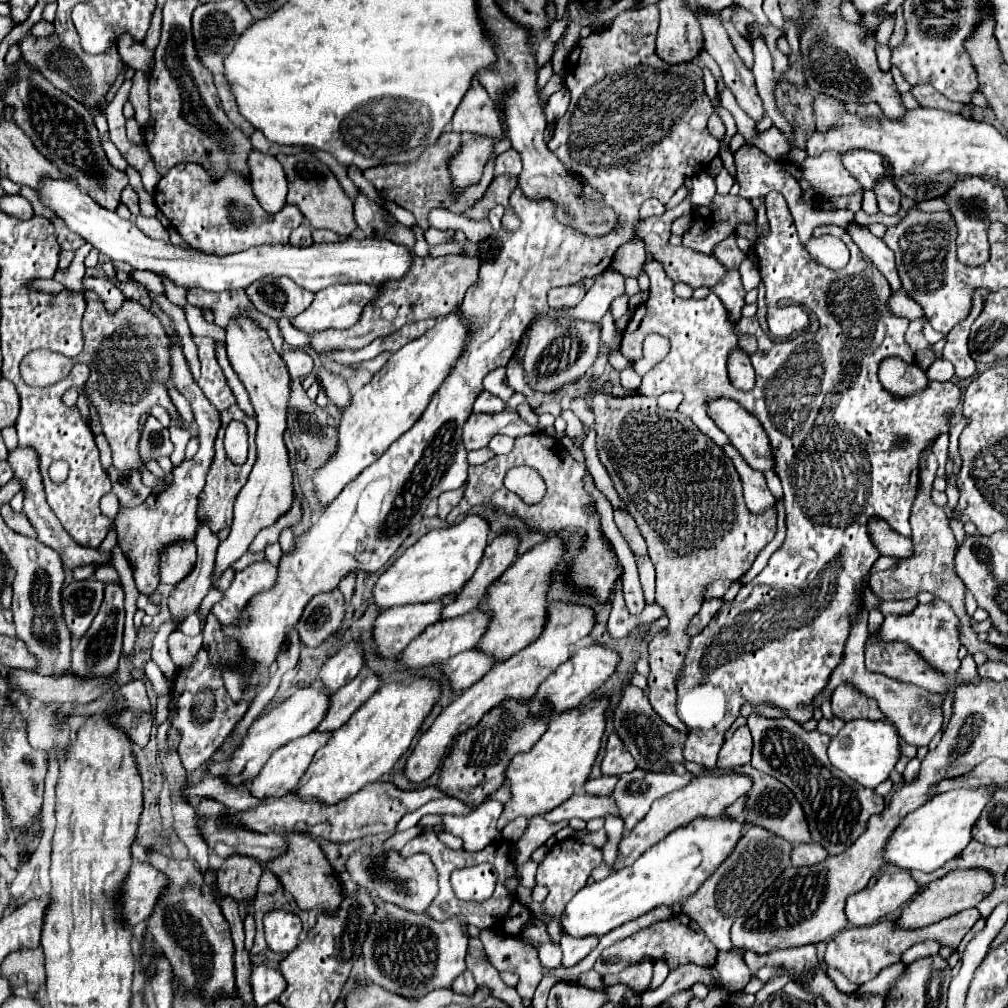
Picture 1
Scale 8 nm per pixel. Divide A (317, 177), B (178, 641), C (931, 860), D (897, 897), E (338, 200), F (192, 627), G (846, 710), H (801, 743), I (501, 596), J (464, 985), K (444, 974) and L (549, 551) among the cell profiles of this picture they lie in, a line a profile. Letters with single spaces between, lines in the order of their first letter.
A E
B
C
D
F
G
H
I L
J
K

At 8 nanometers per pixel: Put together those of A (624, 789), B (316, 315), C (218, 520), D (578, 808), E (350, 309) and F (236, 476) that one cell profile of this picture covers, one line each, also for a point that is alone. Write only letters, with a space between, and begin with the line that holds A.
A
B E
C F
D

